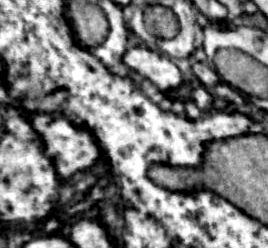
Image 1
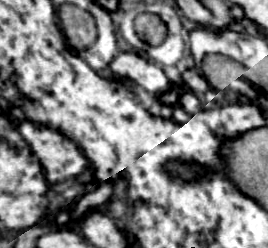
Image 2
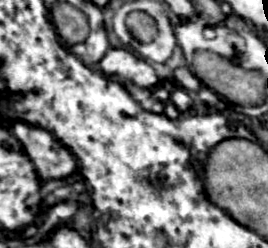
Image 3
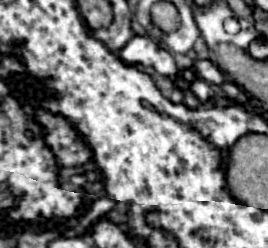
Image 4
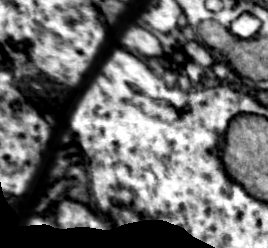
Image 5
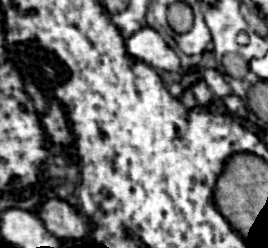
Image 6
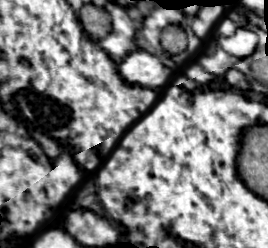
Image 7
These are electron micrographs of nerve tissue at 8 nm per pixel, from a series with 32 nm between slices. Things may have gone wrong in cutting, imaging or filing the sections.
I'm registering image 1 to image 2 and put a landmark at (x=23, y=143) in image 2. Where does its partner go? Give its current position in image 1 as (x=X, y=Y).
(x=35, y=136)

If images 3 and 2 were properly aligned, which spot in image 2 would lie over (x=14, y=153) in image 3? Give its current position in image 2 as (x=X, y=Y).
(x=22, y=154)

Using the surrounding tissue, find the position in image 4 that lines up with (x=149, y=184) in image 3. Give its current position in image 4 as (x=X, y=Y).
(x=166, y=175)

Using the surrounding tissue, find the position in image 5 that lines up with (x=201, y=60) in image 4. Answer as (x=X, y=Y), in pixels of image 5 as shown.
(x=186, y=41)

